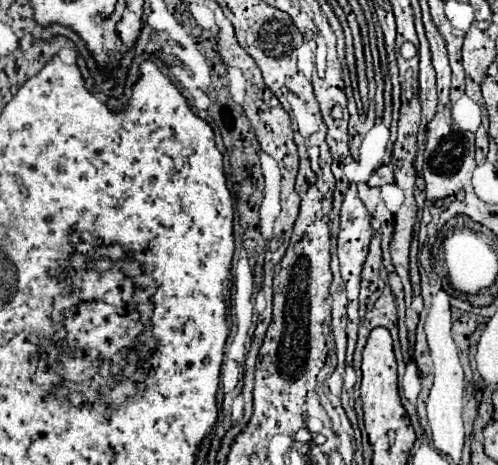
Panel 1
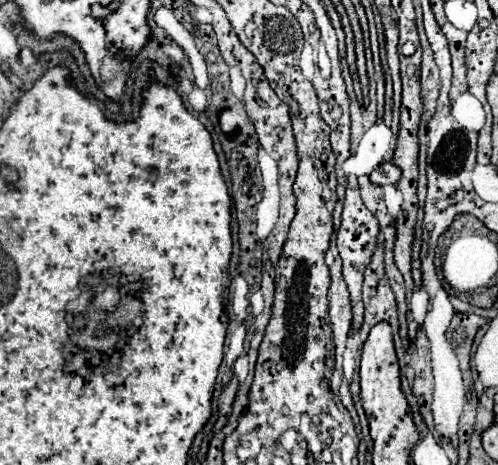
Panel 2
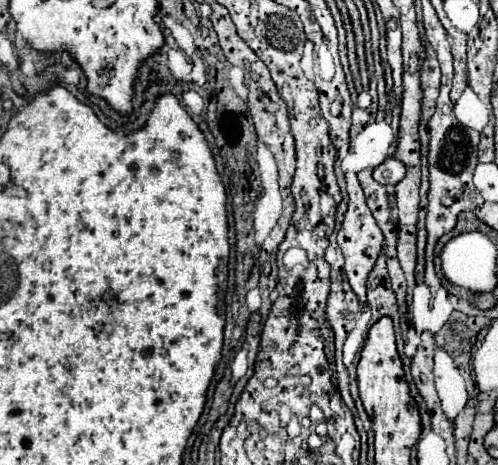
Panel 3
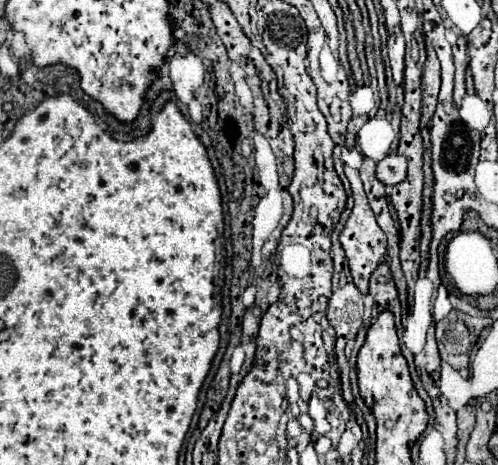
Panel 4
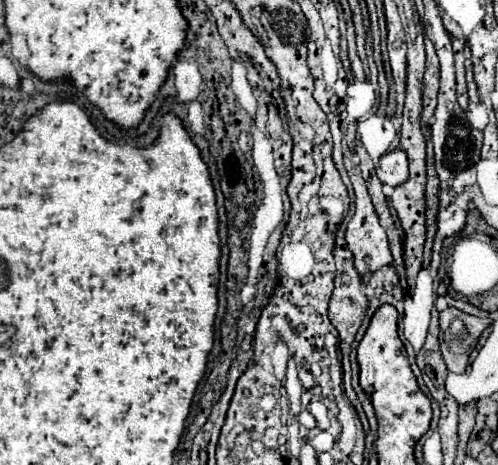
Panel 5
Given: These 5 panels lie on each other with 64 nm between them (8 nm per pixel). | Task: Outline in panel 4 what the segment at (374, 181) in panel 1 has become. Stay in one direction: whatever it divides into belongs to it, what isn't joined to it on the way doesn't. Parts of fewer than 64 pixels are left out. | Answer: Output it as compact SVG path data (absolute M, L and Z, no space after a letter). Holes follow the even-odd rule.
M396 152L388 154L382 162L376 164L376 178L382 184L388 184L388 186L400 184L406 178L406 160L404 160L404 156L400 156Z

